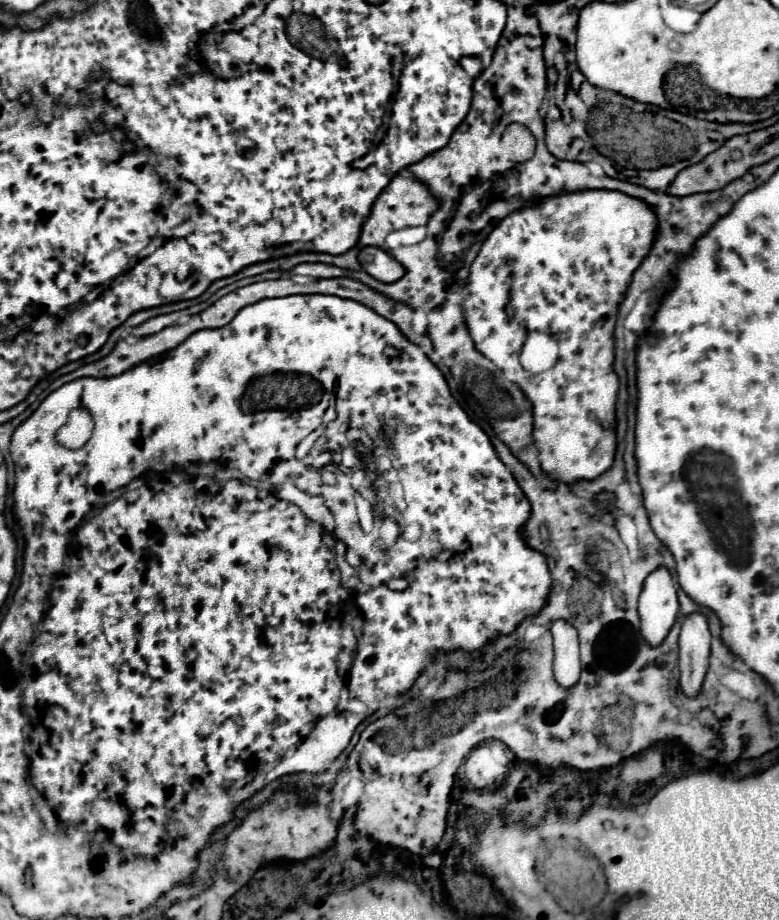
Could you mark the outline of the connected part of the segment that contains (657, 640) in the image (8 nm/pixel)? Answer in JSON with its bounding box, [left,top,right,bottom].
[639,567,679,647]

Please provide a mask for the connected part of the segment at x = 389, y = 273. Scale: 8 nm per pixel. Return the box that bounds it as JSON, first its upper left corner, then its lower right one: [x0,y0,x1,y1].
[359,247,405,283]

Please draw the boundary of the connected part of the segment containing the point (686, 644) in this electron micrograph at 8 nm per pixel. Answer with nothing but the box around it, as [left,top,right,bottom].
[679,613,711,697]

